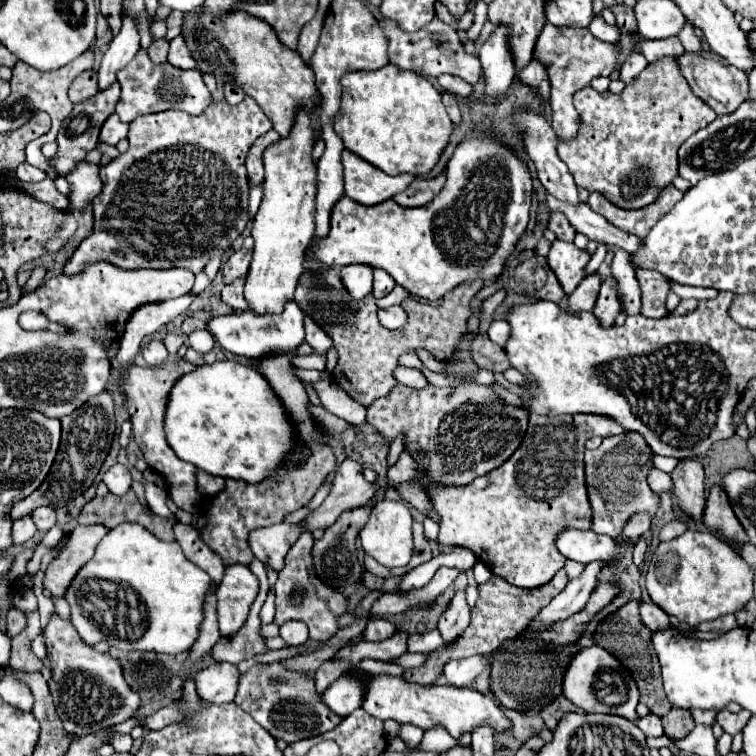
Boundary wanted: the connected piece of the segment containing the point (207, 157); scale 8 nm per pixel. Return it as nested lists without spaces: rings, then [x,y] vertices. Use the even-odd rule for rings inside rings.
[[[250,96],[236,106],[230,106],[228,102],[212,102],[200,116],[190,116],[180,110],[138,116],[130,122],[130,148],[106,166],[100,166],[100,180],[104,188],[92,200],[94,228],[64,264],[64,274],[76,274],[84,268],[84,264],[96,260],[108,260],[124,270],[186,268],[192,274],[202,272],[212,254],[222,256],[230,250],[250,222],[250,184],[244,160],[254,140],[270,128],[272,122]],[[116,250],[122,250],[124,254],[118,256]]]

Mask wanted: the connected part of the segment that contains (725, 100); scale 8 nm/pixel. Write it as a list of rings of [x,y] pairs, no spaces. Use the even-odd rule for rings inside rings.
[[[684,52],[684,54],[676,56],[676,62],[678,62],[684,78],[688,80],[692,92],[698,98],[702,98],[716,114],[730,114],[746,100],[746,94],[748,94],[746,74],[742,70],[726,64],[716,54],[708,52],[708,56],[706,56],[706,54],[696,54],[696,52]]]

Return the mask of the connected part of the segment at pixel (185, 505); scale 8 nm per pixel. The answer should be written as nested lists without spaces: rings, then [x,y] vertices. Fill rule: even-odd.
[[[180,358],[178,362],[168,362],[164,368],[138,368],[138,366],[130,366],[126,370],[126,380],[122,382],[122,390],[126,394],[126,406],[130,412],[130,422],[132,422],[132,430],[134,430],[134,440],[140,446],[140,450],[146,456],[146,462],[152,470],[160,472],[162,476],[168,478],[170,488],[168,494],[174,500],[174,504],[186,512],[196,512],[198,510],[198,502],[200,502],[200,494],[196,490],[196,468],[184,460],[180,460],[174,450],[168,446],[168,442],[164,440],[164,400],[168,398],[168,392],[172,388],[172,384],[194,370],[194,364],[186,362],[184,358]]]

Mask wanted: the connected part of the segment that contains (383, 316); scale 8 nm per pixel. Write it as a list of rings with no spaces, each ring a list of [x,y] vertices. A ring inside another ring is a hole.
[[[402,306],[382,308],[382,310],[378,310],[378,318],[380,318],[380,324],[386,326],[388,330],[398,330],[406,324],[406,312]]]

